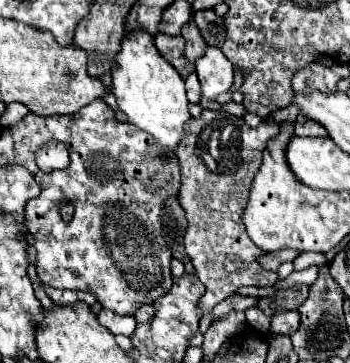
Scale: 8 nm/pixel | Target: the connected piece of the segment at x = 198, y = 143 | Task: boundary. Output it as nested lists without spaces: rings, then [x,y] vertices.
[[[205,109],[197,119],[189,119],[185,129],[187,135],[177,149],[177,159],[181,163],[179,201],[189,221],[183,243],[197,277],[207,287],[201,297],[201,311],[211,311],[239,287],[265,287],[277,283],[277,273],[259,265],[257,259],[265,251],[249,239],[241,215],[253,177],[259,171],[263,149],[267,141],[279,133],[279,125],[261,121],[259,127],[251,129],[241,117]]]

